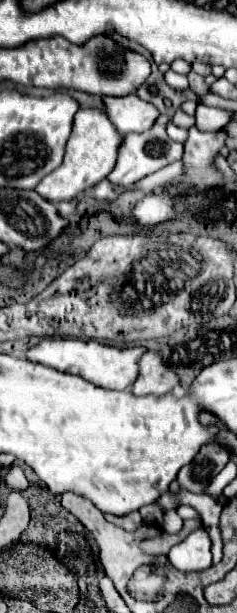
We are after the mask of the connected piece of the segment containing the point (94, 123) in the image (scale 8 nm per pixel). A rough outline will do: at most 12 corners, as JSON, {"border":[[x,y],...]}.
{"border":[[81,108],[63,164],[35,190],[73,200],[113,170],[123,136]]}

